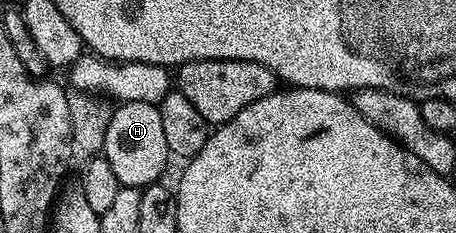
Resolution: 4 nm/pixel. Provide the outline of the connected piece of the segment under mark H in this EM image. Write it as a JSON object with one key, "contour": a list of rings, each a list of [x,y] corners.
{"contour":[[[132,101],[119,104],[112,112],[106,129],[102,150],[114,175],[123,187],[147,187],[157,182],[167,163],[171,151],[163,134],[162,115],[155,103]]]}

